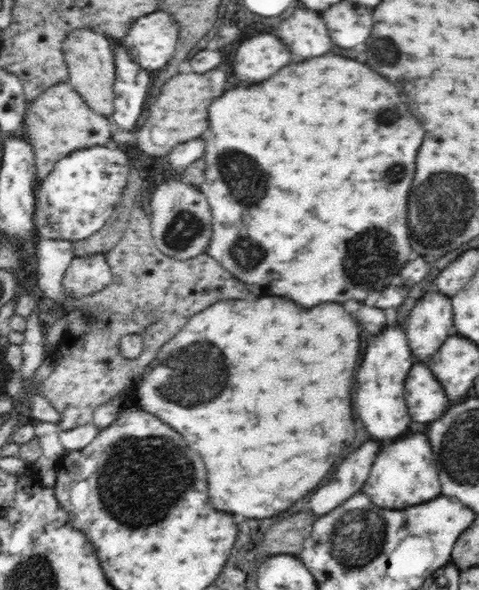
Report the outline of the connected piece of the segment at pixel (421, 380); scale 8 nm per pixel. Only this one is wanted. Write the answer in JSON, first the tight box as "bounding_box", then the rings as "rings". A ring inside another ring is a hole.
{"bounding_box":[406,364,450,424],"rings":[[[416,364],[406,379],[406,404],[412,420],[426,424],[438,420],[446,412],[450,400],[432,371],[424,364]]]}

